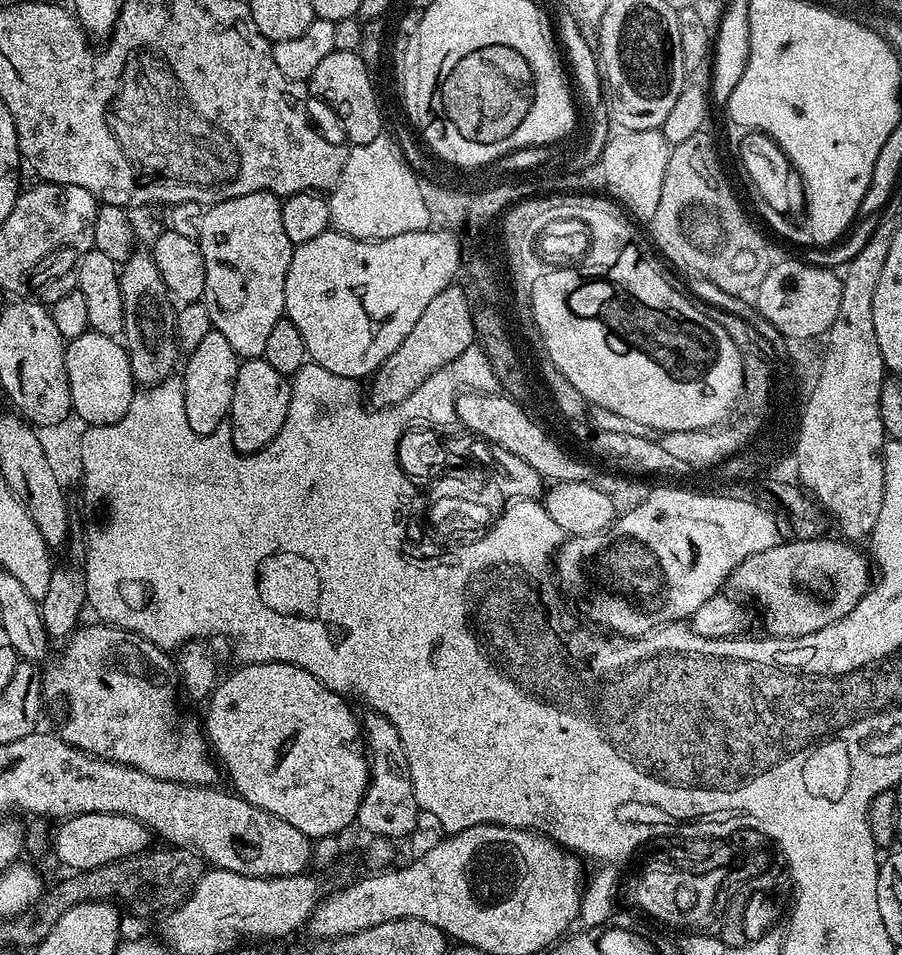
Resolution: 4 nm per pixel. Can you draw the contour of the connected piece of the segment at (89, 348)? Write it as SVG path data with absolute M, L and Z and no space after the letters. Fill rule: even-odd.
M89 330L67 341L64 357L73 413L80 415L93 429L104 430L110 424L117 424L130 410L130 402L138 390L136 381L132 379L128 353L124 351L123 343Z

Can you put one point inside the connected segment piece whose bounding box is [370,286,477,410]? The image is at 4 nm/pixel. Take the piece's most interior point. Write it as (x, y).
(446, 329)

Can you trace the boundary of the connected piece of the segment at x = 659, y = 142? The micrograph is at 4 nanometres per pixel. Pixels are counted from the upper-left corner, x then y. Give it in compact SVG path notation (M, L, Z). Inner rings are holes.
M651 128L650 130L630 130L629 132L623 130L616 130L611 133L608 141L605 144L605 150L599 158L598 164L602 169L602 176L604 172L604 180L608 183L608 188L610 191L611 199L616 201L625 212L627 212L632 218L635 218L637 221L650 222L654 218L654 210L658 210L658 198L662 198L662 178L666 178L666 162L668 161L668 154L670 151L670 145L667 138L664 137L663 131L659 128Z

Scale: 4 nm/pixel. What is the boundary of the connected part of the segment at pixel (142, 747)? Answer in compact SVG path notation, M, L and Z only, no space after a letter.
M95 622L96 624L85 623L83 626L77 627L76 631L68 637L63 645L64 653L57 660L52 660L42 672L42 704L46 709L46 716L52 719L51 727L54 729L55 735L62 737L67 744L74 746L83 752L89 752L91 756L97 756L103 760L109 760L115 764L128 764L131 768L142 770L146 774L150 774L154 778L162 778L170 782L182 782L183 784L197 784L202 788L206 788L217 783L216 768L218 772L218 764L214 759L213 753L210 751L207 735L192 720L180 720L180 712L176 709L176 688L181 687L178 675L178 664L175 659L172 660L165 649L159 648L154 642L150 642L146 638L142 638L136 632L128 632L125 628L115 628L112 624L103 622Z

